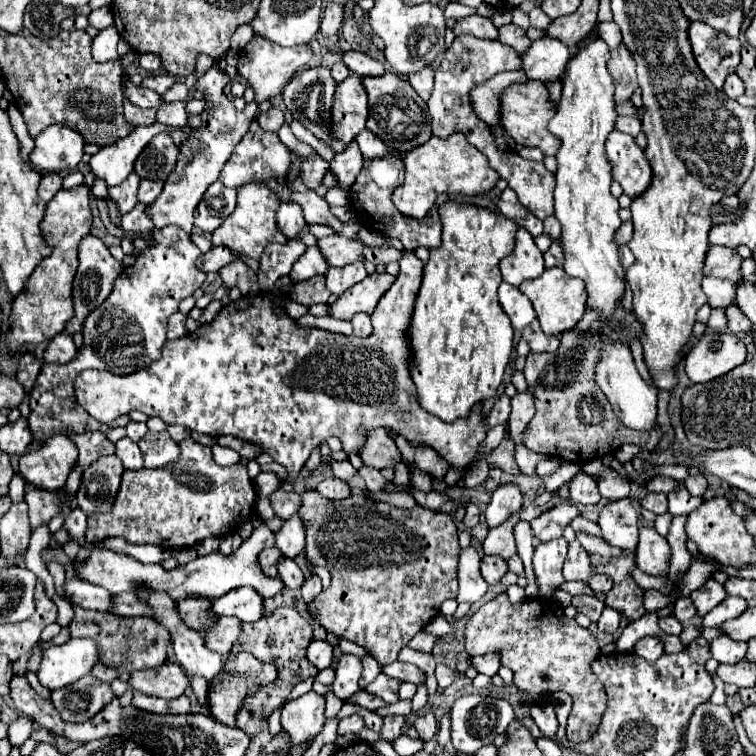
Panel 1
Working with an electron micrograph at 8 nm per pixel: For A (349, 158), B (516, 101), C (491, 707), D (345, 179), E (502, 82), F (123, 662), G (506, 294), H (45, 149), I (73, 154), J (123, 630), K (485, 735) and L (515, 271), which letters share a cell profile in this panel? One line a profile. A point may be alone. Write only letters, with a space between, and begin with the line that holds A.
A D
B
C K
E
F J
G
H I
L

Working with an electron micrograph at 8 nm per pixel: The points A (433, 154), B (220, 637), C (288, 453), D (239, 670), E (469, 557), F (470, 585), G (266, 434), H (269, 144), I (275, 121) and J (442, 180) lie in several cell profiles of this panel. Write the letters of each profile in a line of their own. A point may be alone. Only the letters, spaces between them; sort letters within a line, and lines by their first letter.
A J
B
C G
D
E F
H
I

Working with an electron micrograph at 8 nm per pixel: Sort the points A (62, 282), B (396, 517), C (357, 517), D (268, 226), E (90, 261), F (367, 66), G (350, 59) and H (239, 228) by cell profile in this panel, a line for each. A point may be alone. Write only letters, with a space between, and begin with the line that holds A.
A
B C
D H
E
F G

